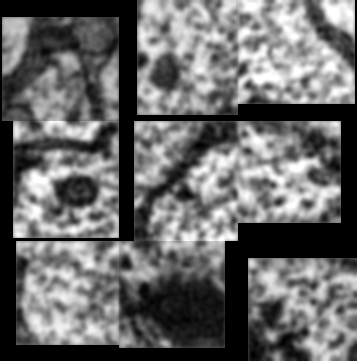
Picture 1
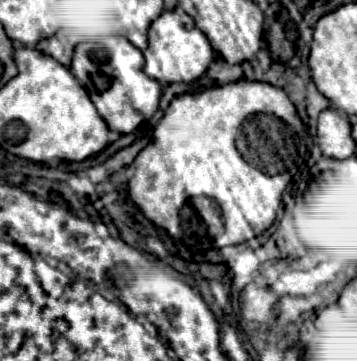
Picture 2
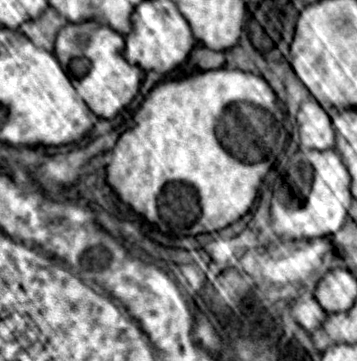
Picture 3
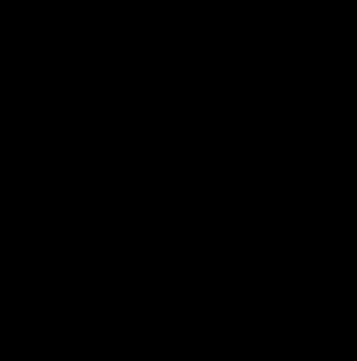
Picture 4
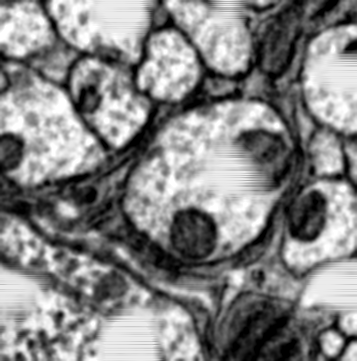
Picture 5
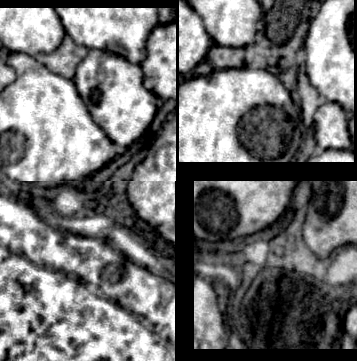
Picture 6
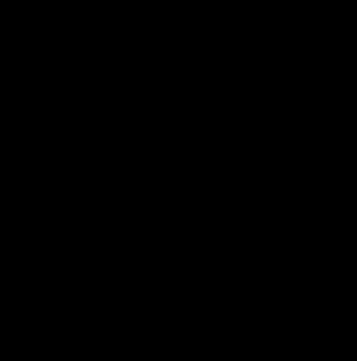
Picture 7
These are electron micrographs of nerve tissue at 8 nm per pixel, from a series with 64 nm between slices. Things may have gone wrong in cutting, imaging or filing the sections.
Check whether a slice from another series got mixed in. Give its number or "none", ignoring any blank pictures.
1

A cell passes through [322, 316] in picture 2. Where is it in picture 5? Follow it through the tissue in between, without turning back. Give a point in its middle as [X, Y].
[330, 341]

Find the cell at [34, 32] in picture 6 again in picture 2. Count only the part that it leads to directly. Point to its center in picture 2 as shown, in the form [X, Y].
[28, 9]

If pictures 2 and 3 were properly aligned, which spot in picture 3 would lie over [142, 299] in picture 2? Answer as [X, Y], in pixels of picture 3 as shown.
[117, 283]

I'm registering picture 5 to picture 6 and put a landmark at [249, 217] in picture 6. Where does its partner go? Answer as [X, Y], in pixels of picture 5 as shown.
[226, 241]

